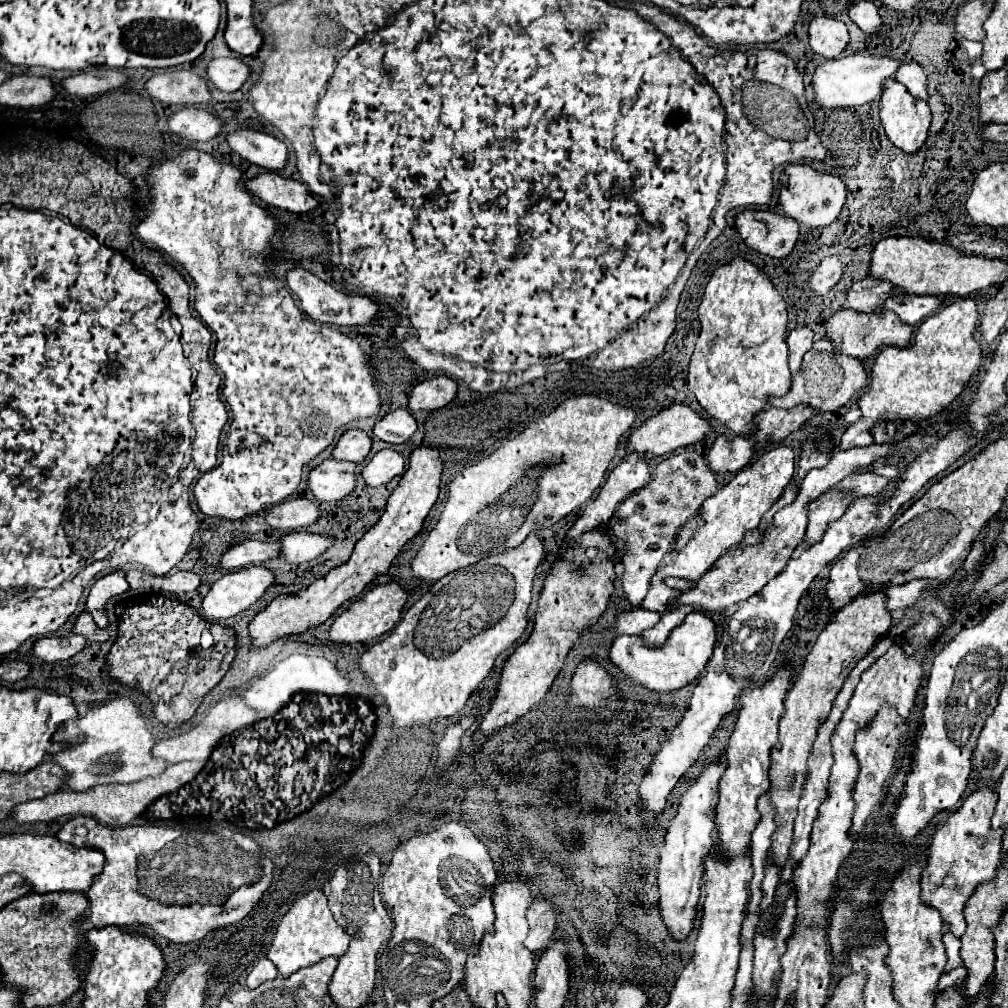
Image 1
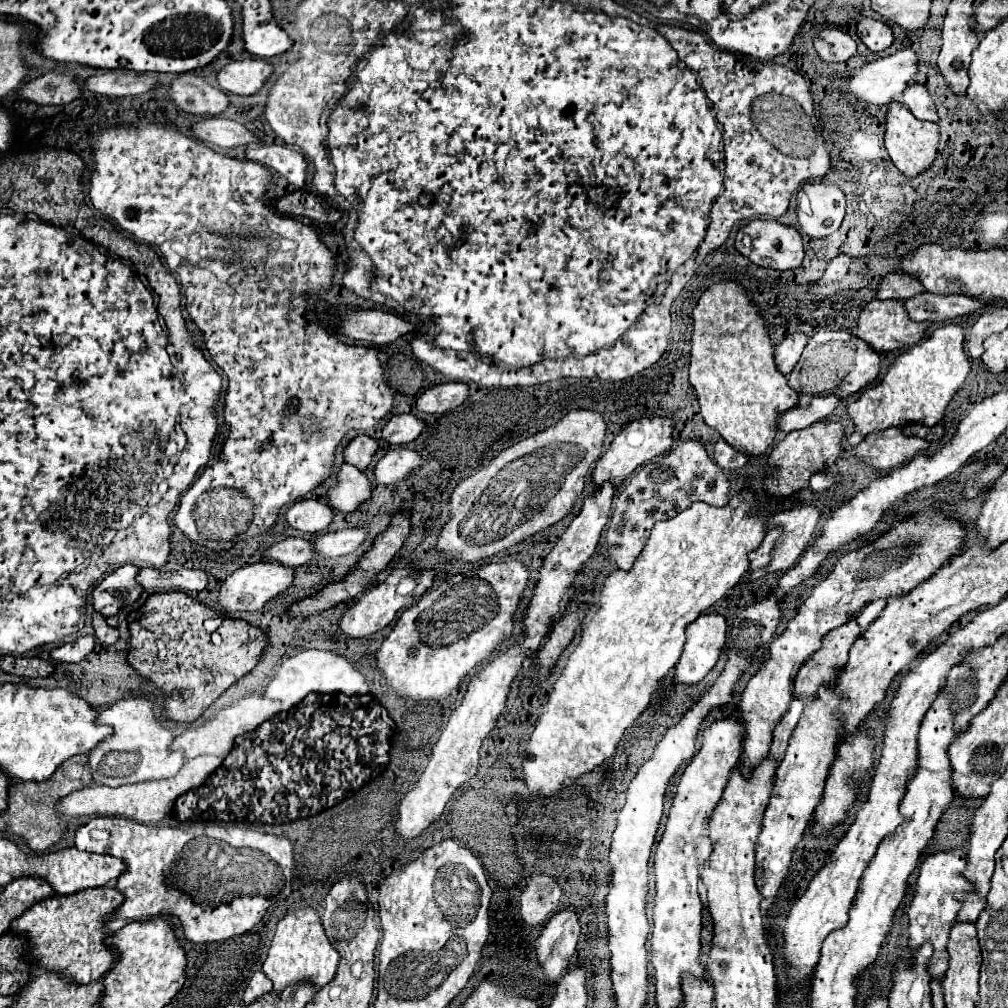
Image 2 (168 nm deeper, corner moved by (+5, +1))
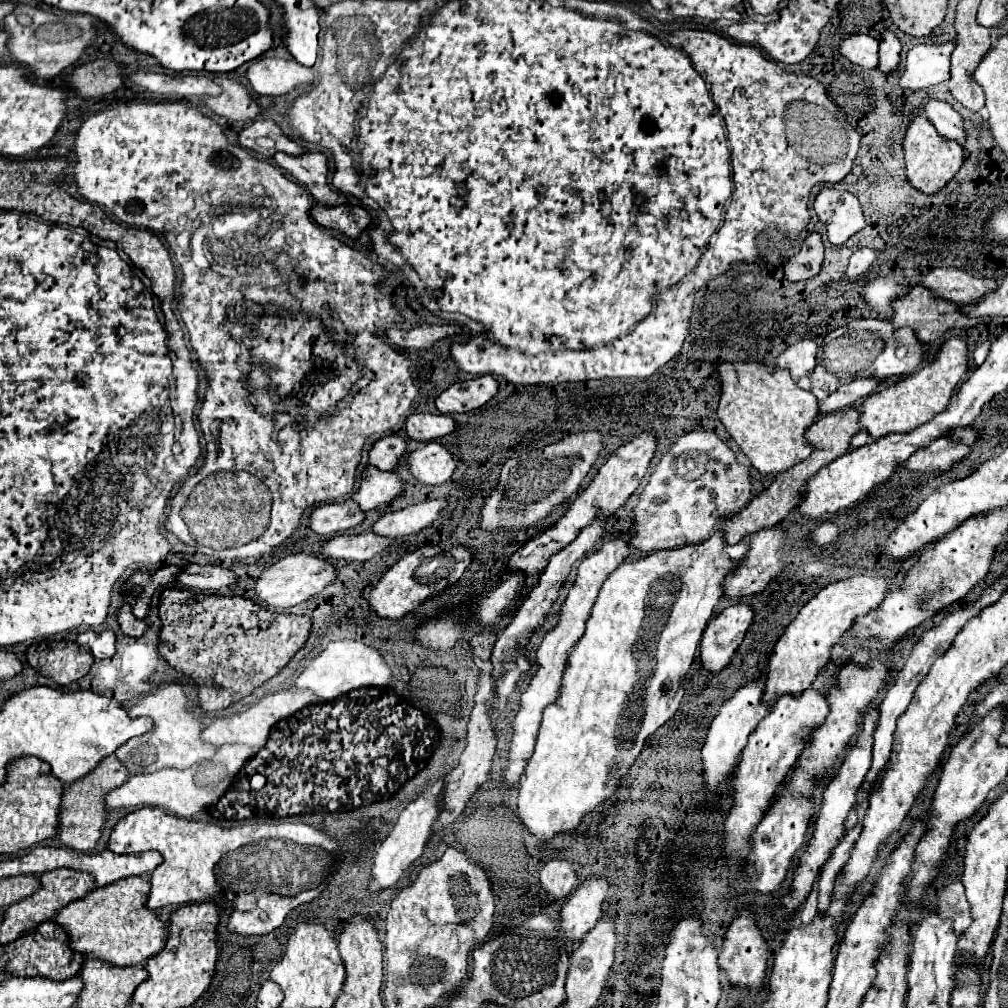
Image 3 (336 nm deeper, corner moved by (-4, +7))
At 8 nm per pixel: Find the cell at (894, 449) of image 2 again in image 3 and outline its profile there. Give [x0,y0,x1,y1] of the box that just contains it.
[904,437,970,471]

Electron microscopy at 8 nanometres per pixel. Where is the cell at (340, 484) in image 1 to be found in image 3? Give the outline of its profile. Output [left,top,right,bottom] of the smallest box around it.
[352,465,402,511]

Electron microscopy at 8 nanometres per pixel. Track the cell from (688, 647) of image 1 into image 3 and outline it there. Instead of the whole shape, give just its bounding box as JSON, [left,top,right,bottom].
[700,605,754,673]

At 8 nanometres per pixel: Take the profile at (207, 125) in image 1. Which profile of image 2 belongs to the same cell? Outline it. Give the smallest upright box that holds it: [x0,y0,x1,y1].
[193,117,261,147]

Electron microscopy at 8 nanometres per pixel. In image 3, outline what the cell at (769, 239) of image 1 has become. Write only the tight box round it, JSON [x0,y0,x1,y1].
[782,233,824,281]

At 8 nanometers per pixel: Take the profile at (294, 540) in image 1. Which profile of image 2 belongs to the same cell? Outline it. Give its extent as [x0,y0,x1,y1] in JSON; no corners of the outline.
[315,527,369,557]

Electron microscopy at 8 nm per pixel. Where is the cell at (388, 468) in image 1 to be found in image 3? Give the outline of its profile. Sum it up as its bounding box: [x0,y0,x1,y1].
[408,443,456,485]

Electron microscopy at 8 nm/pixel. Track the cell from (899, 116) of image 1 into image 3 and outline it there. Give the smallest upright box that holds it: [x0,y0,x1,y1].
[902,115,962,193]

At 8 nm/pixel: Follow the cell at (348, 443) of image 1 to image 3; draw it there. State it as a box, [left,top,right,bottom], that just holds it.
[368,435,406,471]

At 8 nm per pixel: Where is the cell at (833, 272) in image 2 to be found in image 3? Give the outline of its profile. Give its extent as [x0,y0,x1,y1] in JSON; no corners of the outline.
[848,249,878,277]

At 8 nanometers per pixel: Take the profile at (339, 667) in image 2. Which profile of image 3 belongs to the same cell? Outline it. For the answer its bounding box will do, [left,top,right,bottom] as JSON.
[296,641,392,701]

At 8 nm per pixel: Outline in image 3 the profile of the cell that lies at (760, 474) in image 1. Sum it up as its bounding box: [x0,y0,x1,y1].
[518,531,748,839]

